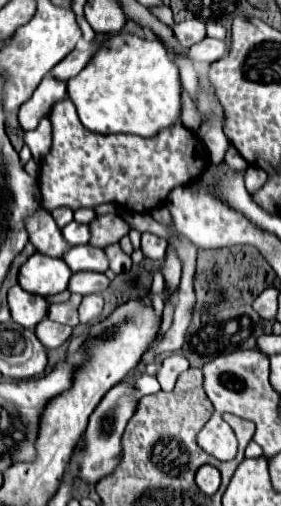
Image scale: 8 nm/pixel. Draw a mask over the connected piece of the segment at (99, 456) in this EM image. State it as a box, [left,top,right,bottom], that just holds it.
[68,370,160,484]

